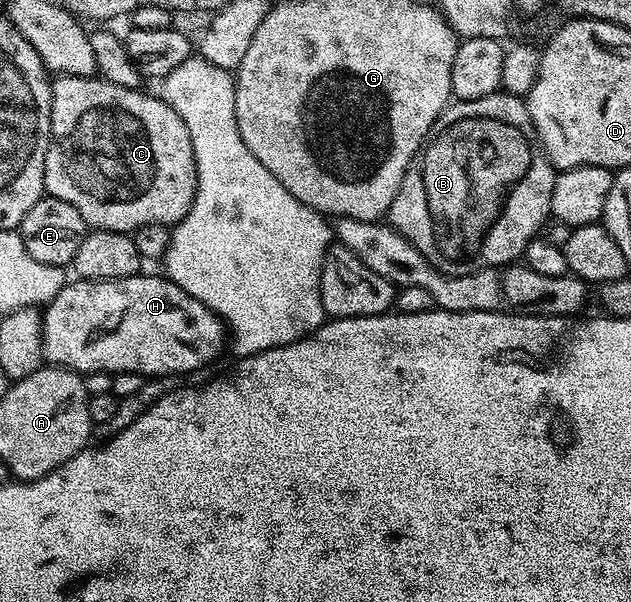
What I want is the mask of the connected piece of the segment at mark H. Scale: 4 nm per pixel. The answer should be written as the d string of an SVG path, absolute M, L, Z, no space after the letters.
M138 274L122 280L83 280L66 283L59 294L44 309L43 346L45 359L50 365L72 368L78 374L87 372L138 372L146 378L181 376L184 372L197 372L209 364L227 344L225 321L216 316L203 302L191 298L164 275Z

